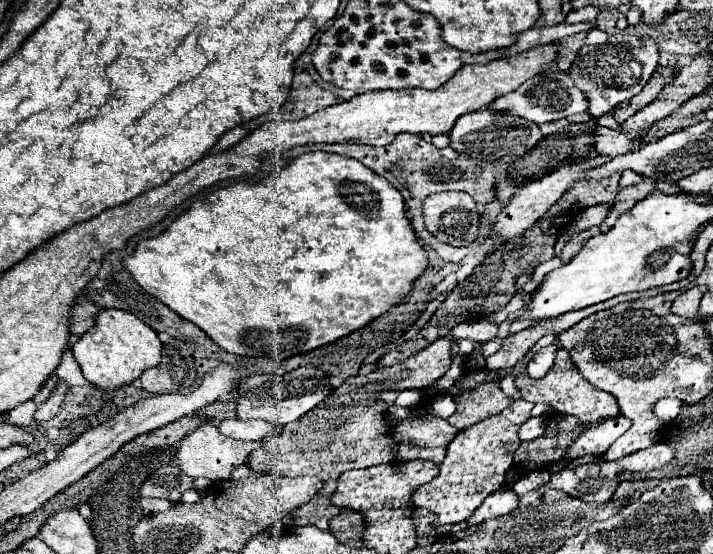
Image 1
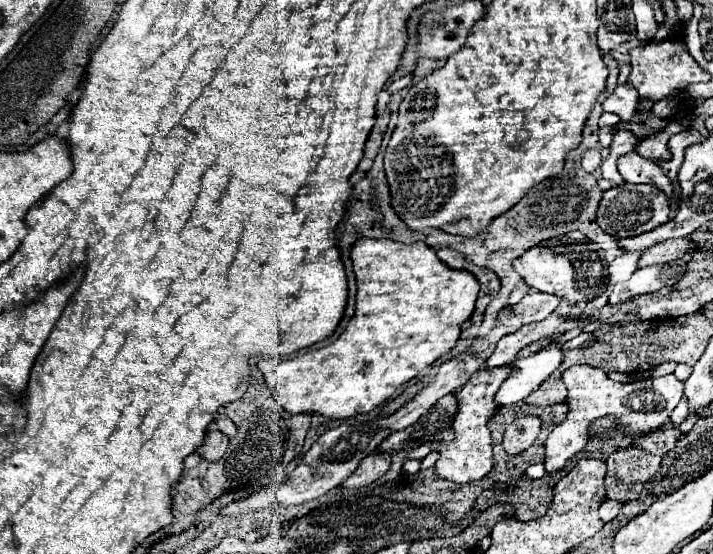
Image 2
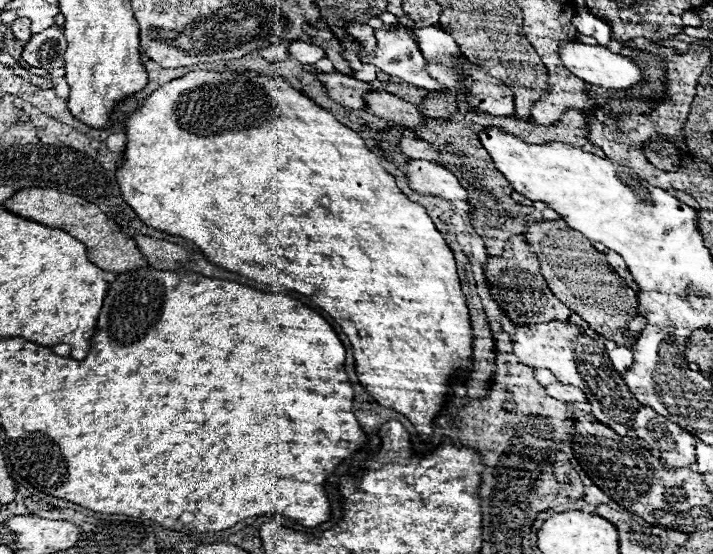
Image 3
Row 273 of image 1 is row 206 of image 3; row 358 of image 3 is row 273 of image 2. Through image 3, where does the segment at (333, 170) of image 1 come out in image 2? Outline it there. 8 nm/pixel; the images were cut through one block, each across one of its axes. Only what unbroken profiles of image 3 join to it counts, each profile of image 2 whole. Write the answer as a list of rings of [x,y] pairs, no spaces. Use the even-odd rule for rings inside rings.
[[[364,240],[352,246],[352,262],[358,284],[356,314],[342,336],[326,346],[294,358],[264,358],[258,362],[274,400],[290,414],[322,414],[334,420],[372,412],[390,400],[396,390],[450,352],[460,338],[462,324],[472,316],[478,298],[478,280],[468,270],[452,270],[442,264],[424,242],[402,244],[392,240]]]

